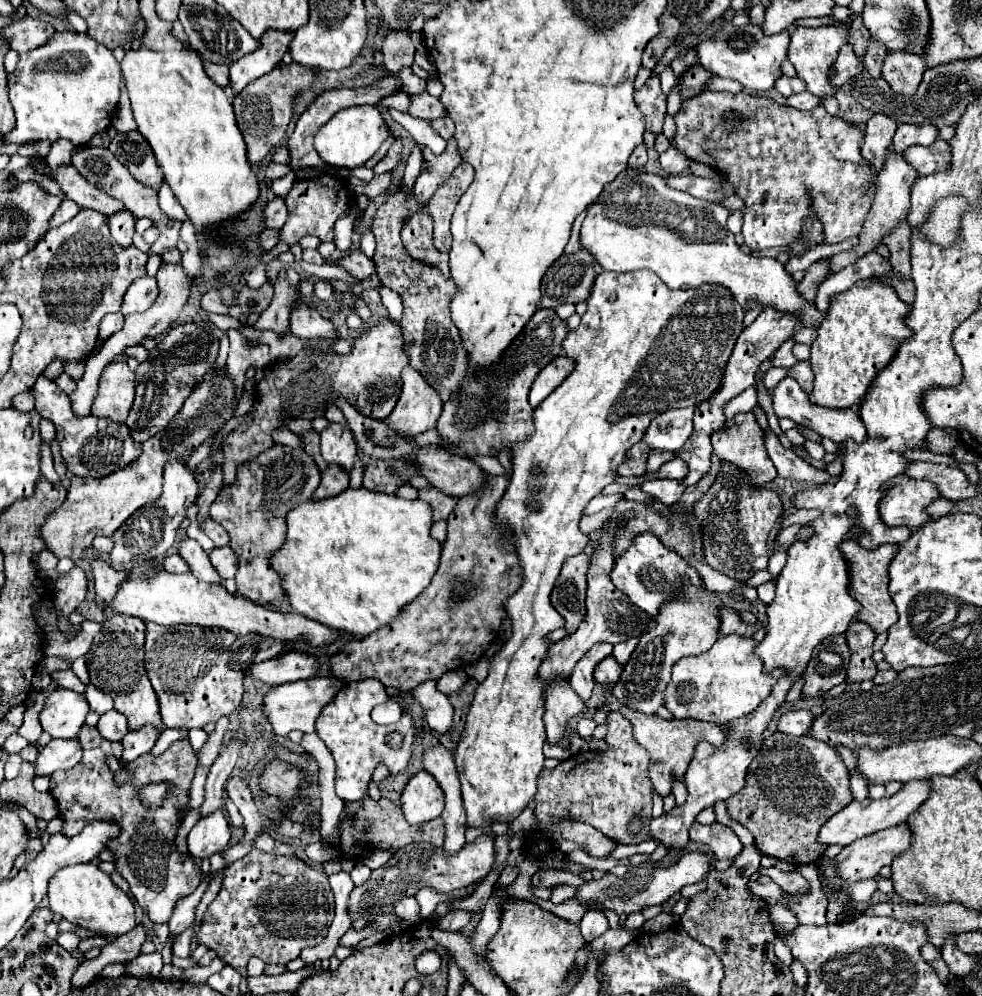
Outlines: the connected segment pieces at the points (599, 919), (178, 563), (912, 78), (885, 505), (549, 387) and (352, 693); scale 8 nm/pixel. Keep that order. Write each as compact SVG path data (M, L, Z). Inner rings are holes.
M598 910L586 911L578 926L586 942L598 938L610 928L607 917Z
M170 554L164 558L164 570L172 574L186 574L188 564L184 562L184 558L180 558L180 554Z
M890 52L888 58L884 60L882 76L890 84L896 94L912 96L918 90L918 84L922 80L926 66L924 60L918 58L916 54L910 52Z
M898 476L892 480L896 484L880 500L880 516L888 526L908 526L922 528L932 520L928 506L940 498L940 492L930 482L912 480L908 476Z
M558 356L536 376L536 382L530 388L530 404L536 408L552 390L556 390L564 378L574 370L574 360L568 356Z
M360 680L350 682L340 690L340 694L322 710L318 722L316 722L316 734L322 738L322 742L328 746L336 760L336 794L342 800L356 802L366 794L366 786L374 774L374 768L378 762L384 762L392 774L406 768L410 754L412 754L412 740L414 740L414 726L410 714L404 714L396 724L380 726L372 720L370 712L380 702L386 702L388 694L380 680ZM398 732L404 742L398 748L392 748L386 744L388 736Z

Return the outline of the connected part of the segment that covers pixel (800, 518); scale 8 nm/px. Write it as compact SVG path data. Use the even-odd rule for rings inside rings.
M800 509L792 514L792 516L786 516L786 518L782 520L782 526L780 526L780 528L786 528L786 526L790 526L790 524L805 526L810 524L810 522L814 521L820 515L821 512L816 509Z

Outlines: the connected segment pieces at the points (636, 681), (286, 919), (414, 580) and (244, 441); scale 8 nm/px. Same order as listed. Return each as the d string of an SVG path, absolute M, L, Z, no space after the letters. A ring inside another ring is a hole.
M684 586L680 596L660 608L660 614L656 616L656 628L640 636L640 644L626 662L626 668L612 688L612 694L632 710L658 714L658 708L664 706L664 686L668 686L672 666L684 656L704 654L704 650L712 648L712 644L718 640L720 618L716 614L716 608L720 604L722 598L716 592Z
M252 850L248 856L232 862L224 868L224 878L218 896L204 912L204 922L198 932L198 944L206 944L214 950L226 964L240 970L246 976L246 964L252 956L262 958L266 964L286 964L298 958L302 948L316 946L326 938L326 932L334 918L334 894L328 884L328 876L314 870L298 856L268 854L262 850Z
M348 488L328 500L308 500L300 504L286 516L286 522L286 544L272 556L272 568L282 574L282 586L292 608L310 620L358 640L392 622L396 614L430 584L440 564L442 544L430 536L432 506L424 500L404 500L364 488Z
M382 320L366 334L358 336L352 354L348 356L308 356L298 354L290 360L278 360L266 366L264 378L258 382L258 400L254 406L254 420L250 424L242 424L234 428L222 444L222 472L224 486L230 486L236 476L236 470L242 462L252 460L262 454L270 446L274 446L272 432L274 428L286 426L290 418L318 418L324 416L330 404L336 404L338 398L346 398L356 410L364 416L384 420L396 406L400 396L400 372L408 366L408 358L404 354L402 330L392 320Z

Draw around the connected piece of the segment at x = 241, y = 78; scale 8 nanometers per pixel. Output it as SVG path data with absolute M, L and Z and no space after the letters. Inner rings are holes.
M268 30L260 38L262 44L260 44L260 48L256 52L232 62L232 66L230 66L230 88L232 88L232 94L236 96L254 78L260 78L266 72L270 72L276 66L276 62L282 60L284 52L288 50L290 40L292 40L292 34L288 34L288 32Z

